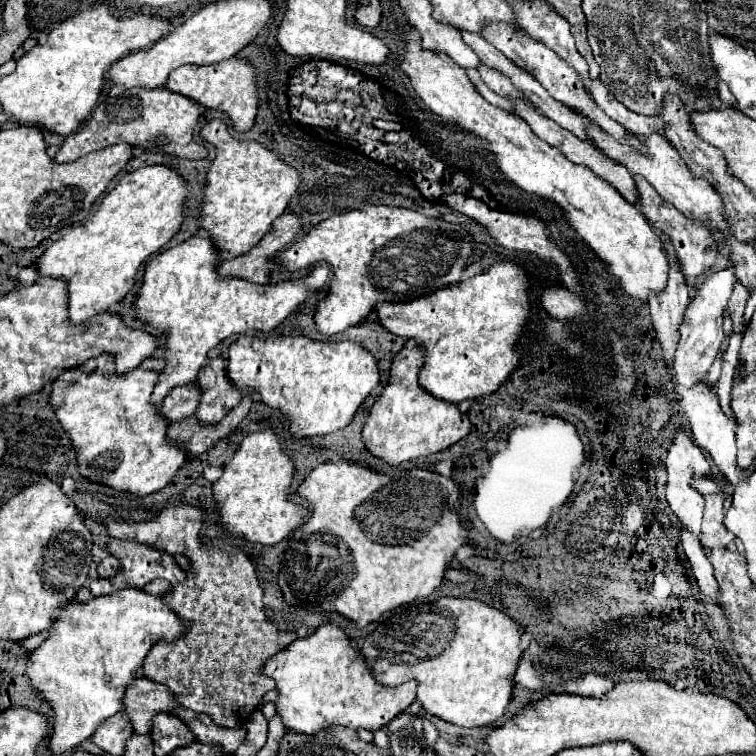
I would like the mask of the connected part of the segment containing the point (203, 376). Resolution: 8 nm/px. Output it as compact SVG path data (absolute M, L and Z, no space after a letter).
M222 357L218 359L212 359L212 363L208 363L200 375L196 377L194 381L200 391L202 391L202 397L200 397L200 405L196 409L196 419L200 421L200 425L218 425L242 399L242 391L236 391L236 387L226 379L226 361Z

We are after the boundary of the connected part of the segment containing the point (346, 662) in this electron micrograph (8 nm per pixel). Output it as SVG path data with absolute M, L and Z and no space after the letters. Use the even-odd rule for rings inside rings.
M326 623L324 627L318 627L312 635L300 637L290 643L288 649L280 651L274 659L268 659L264 667L260 669L260 675L270 677L276 681L276 691L278 697L274 701L276 705L276 715L280 715L286 731L302 733L302 735L316 735L316 731L322 731L326 727L342 725L350 727L354 731L358 729L368 729L368 731L378 731L386 727L396 715L400 715L414 699L416 699L416 681L408 681L400 687L384 687L372 679L372 673L364 659L360 657L358 649L350 645L350 639L346 633L332 623Z

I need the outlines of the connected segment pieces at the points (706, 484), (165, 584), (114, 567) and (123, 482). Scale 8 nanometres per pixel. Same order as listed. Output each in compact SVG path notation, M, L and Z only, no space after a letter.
M709 479L692 480L690 485L703 495L717 493L720 490L719 485Z
M155 579L149 582L143 590L146 593L150 593L153 595L164 595L168 589L170 588L171 584L165 579Z
M106 557L100 565L98 565L98 575L102 577L102 579L108 579L108 577L112 577L112 575L116 575L116 571L120 571L120 561L116 559L116 557Z
M100 355L76 369L62 371L54 379L50 393L50 407L56 413L62 429L66 431L72 443L78 473L84 479L92 483L102 483L116 493L126 491L144 497L166 487L170 479L176 475L176 471L182 467L186 459L184 451L178 447L178 443L166 439L166 423L158 415L158 409L150 403L156 377L158 377L156 371L142 371L142 369L132 369L124 375L114 375L114 357Z

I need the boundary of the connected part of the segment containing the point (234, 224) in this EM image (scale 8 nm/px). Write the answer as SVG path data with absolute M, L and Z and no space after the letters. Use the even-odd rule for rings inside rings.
M222 119L208 121L202 127L200 137L216 147L216 157L206 175L198 225L200 229L210 231L208 237L218 249L220 261L228 261L234 259L234 255L254 247L266 235L272 221L284 213L288 201L296 195L300 177L290 165L274 157L262 143L238 141L230 137Z

